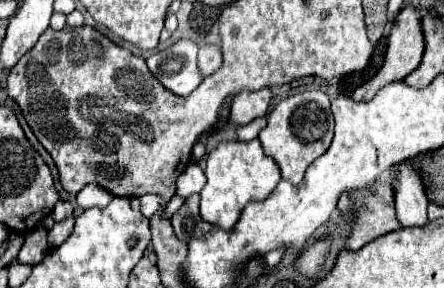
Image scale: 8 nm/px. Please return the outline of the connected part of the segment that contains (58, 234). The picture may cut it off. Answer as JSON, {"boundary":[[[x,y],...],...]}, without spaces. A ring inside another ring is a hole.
{"boundary":[[[68,217],[64,221],[54,223],[52,229],[48,231],[48,243],[54,245],[54,247],[62,245],[68,239],[68,235],[72,233],[72,229],[74,229],[74,217]]]}

